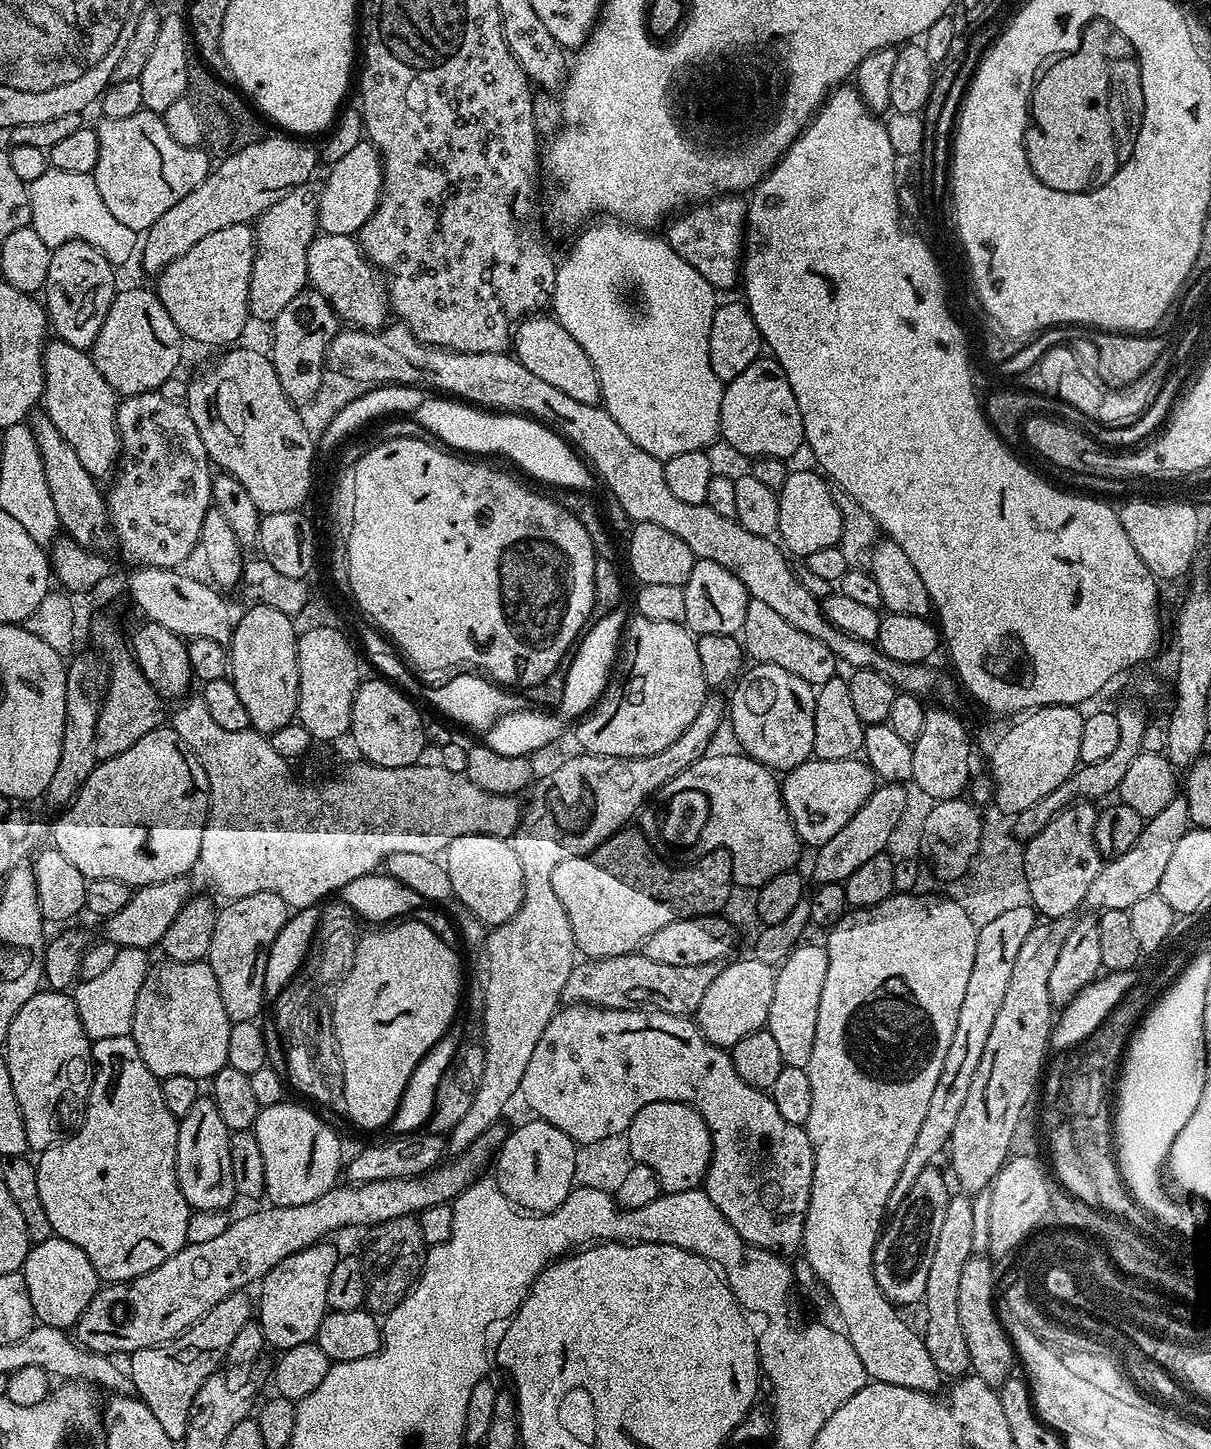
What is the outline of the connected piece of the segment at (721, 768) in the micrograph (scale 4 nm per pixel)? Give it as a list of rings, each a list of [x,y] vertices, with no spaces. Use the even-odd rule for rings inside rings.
[[[709,754],[704,756],[698,762],[694,762],[694,766],[690,766],[686,770],[682,770],[682,774],[678,774],[678,778],[674,778],[670,782],[666,782],[666,786],[662,786],[660,790],[676,790],[672,792],[674,796],[663,796],[657,792],[654,797],[654,805],[652,816],[656,819],[656,848],[661,857],[668,862],[679,862],[681,865],[687,866],[695,861],[701,860],[707,852],[714,851],[715,848],[725,848],[732,855],[732,879],[737,885],[740,884],[744,888],[752,888],[751,890],[759,890],[766,882],[770,882],[770,878],[774,878],[778,874],[795,869],[796,859],[800,856],[802,845],[800,843],[800,835],[794,830],[794,826],[790,822],[790,814],[784,805],[784,799],[780,793],[781,781],[778,779],[777,773],[773,769],[768,768],[765,764],[760,764],[751,756],[743,754],[735,754],[736,756],[715,756]]]

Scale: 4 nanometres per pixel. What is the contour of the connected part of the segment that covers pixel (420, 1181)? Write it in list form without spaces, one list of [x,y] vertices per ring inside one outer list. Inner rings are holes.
[[[497,1126],[486,1130],[480,1136],[478,1146],[473,1147],[470,1154],[453,1159],[451,1162],[441,1163],[421,1177],[411,1176],[405,1180],[375,1180],[369,1184],[347,1186],[348,1188],[337,1186],[322,1194],[322,1198],[314,1198],[314,1202],[306,1202],[302,1206],[285,1208],[263,1206],[264,1208],[258,1209],[257,1212],[248,1212],[237,1220],[233,1219],[228,1228],[222,1230],[222,1234],[218,1234],[218,1238],[210,1238],[210,1242],[187,1243],[154,1270],[136,1279],[117,1281],[101,1287],[95,1298],[91,1300],[90,1306],[81,1314],[78,1323],[74,1325],[75,1339],[81,1347],[107,1356],[115,1356],[114,1354],[120,1352],[131,1354],[138,1349],[164,1344],[175,1336],[183,1334],[187,1328],[193,1328],[206,1313],[214,1310],[214,1306],[218,1306],[218,1302],[222,1302],[222,1298],[235,1292],[245,1291],[249,1287],[247,1284],[255,1285],[269,1270],[278,1266],[278,1262],[282,1262],[290,1254],[300,1252],[311,1244],[321,1243],[327,1237],[324,1236],[327,1232],[336,1232],[339,1228],[352,1228],[355,1224],[366,1224],[365,1226],[382,1224],[399,1216],[412,1216],[425,1212],[430,1206],[451,1204],[462,1190],[466,1190],[469,1184],[477,1179],[479,1172],[476,1171],[484,1160],[484,1152],[491,1153],[499,1149],[506,1135],[505,1129],[502,1128]]]

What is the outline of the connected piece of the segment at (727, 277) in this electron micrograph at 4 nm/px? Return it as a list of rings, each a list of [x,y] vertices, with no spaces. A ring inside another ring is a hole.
[[[724,194],[719,198],[709,199],[699,206],[681,211],[667,225],[668,245],[678,254],[682,254],[682,258],[686,258],[686,262],[690,262],[690,266],[694,266],[694,270],[698,270],[698,274],[702,274],[702,278],[706,278],[712,288],[723,290],[732,288],[735,284],[737,287],[742,276],[747,214],[747,203],[739,195]]]

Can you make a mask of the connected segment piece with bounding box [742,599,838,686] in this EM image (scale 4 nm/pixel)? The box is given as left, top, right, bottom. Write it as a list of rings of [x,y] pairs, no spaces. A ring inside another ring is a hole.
[[[749,599],[746,606],[746,622],[742,629],[742,643],[745,653],[755,663],[782,666],[782,670],[790,670],[790,674],[813,686],[825,684],[838,672],[838,661],[830,646],[826,646],[810,634],[802,634],[798,626],[790,626],[790,622],[786,622],[786,618],[780,617],[775,610],[770,610],[766,602]]]

